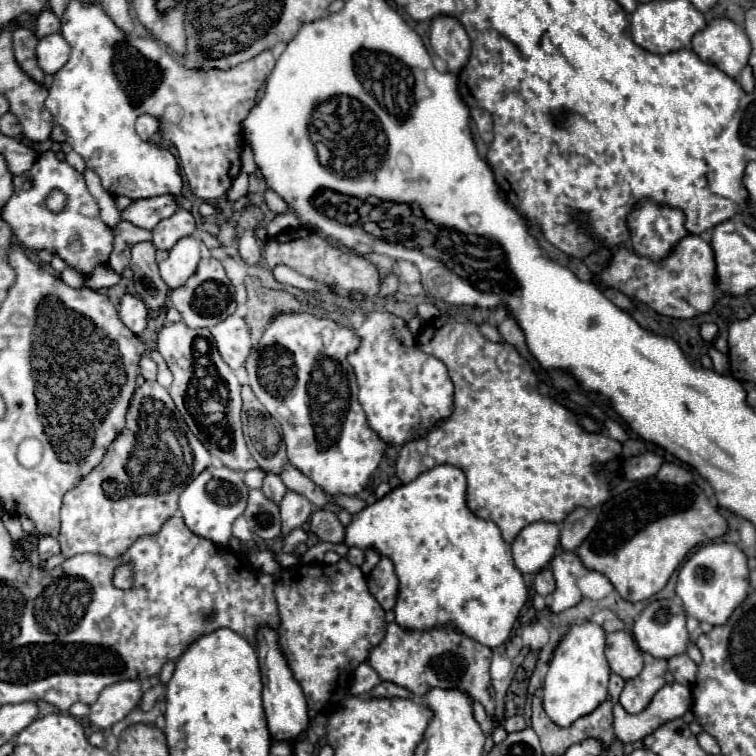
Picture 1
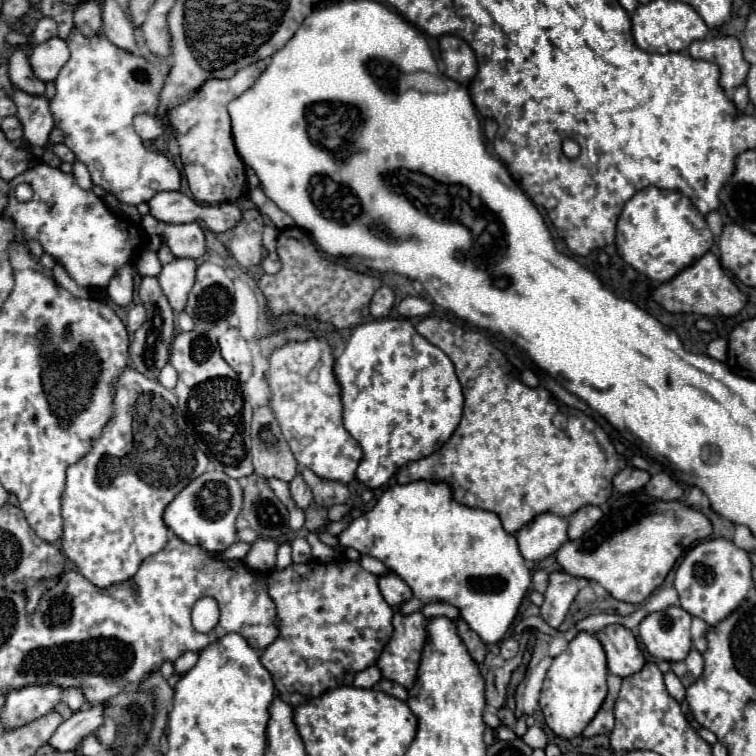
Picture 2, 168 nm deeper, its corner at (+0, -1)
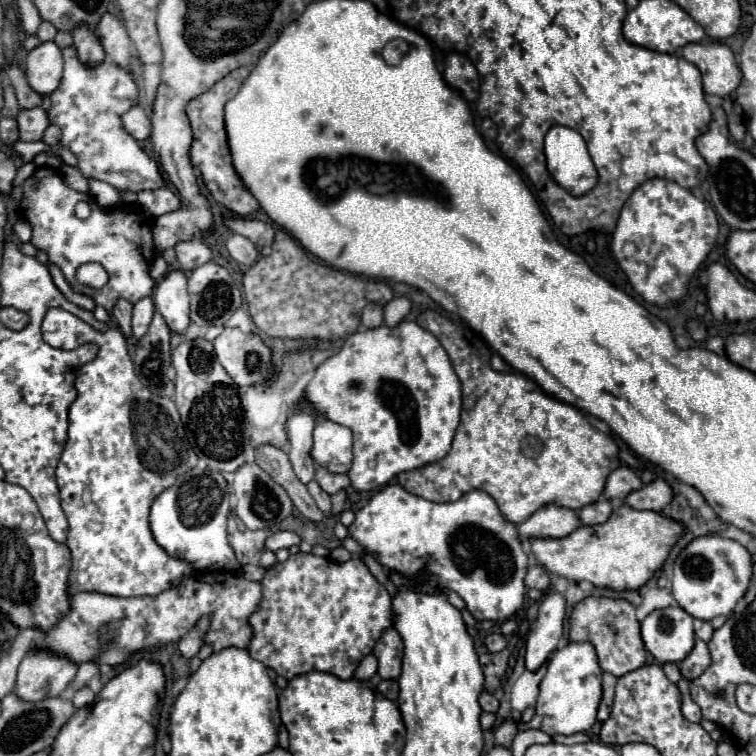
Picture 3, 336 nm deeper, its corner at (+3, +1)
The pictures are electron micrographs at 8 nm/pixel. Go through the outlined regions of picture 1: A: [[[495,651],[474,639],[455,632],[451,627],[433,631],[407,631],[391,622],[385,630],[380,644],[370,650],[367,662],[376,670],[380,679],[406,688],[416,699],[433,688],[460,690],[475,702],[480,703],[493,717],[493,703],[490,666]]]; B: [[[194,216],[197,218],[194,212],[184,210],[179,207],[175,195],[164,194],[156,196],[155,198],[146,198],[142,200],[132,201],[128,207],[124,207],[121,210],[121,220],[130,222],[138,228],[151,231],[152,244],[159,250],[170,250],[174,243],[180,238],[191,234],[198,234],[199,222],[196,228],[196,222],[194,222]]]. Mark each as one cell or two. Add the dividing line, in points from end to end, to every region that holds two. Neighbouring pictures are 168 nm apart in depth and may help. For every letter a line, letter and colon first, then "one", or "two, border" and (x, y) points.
A: one
B: two, border (179, 207), (170, 215), (164, 217), (151, 231)

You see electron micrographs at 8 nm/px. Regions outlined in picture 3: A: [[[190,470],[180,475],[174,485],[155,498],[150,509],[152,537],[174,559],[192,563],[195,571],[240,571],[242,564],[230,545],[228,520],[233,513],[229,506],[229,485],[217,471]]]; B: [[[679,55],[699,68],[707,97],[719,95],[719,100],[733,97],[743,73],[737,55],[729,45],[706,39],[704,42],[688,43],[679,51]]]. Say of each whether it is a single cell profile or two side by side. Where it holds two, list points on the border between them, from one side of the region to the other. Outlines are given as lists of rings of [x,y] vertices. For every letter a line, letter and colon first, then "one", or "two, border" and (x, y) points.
A: one
B: one

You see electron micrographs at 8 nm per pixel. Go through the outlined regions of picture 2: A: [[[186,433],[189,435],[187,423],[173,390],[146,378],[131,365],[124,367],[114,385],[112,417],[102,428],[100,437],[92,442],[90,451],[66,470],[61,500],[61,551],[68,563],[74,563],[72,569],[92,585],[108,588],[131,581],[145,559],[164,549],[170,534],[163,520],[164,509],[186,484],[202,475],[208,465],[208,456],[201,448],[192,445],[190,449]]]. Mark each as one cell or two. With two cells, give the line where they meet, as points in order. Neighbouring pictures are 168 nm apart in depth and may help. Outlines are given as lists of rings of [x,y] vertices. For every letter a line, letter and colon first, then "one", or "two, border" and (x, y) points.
A: one

